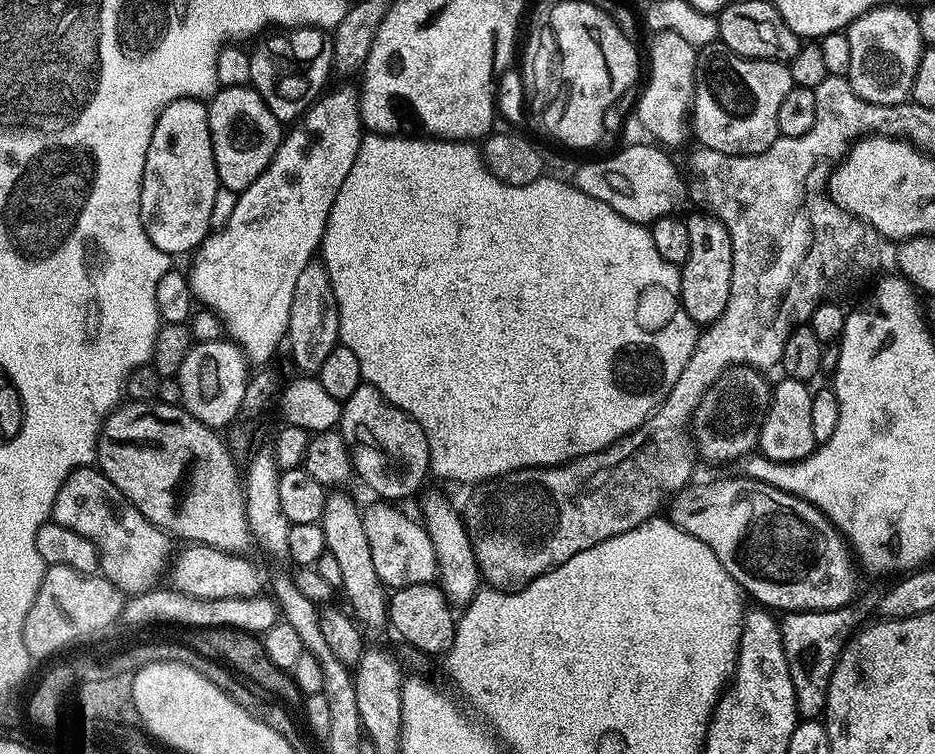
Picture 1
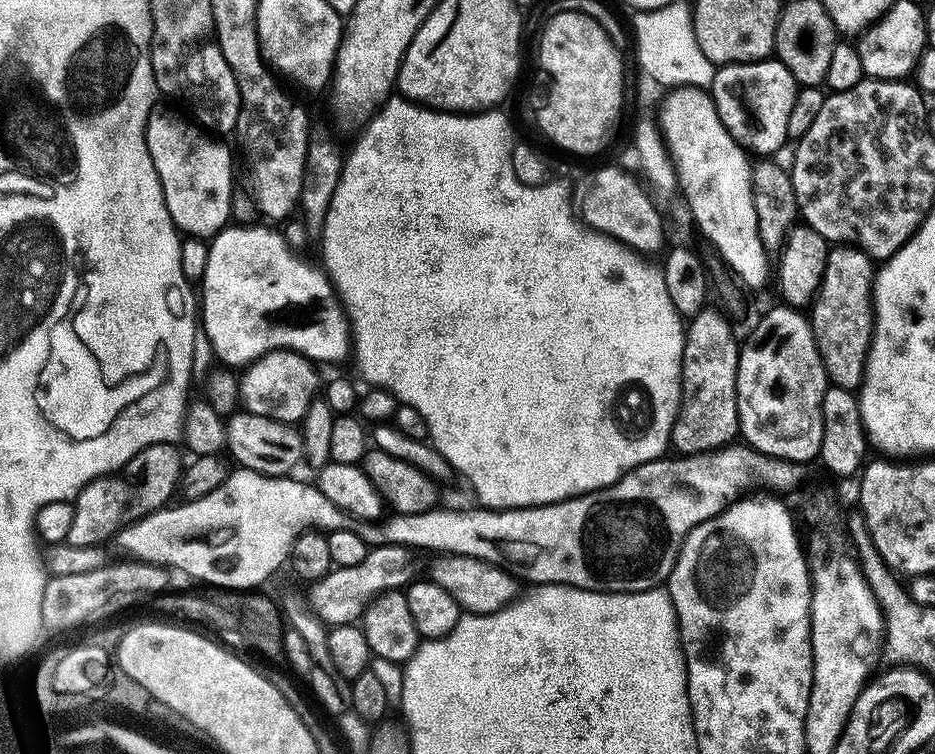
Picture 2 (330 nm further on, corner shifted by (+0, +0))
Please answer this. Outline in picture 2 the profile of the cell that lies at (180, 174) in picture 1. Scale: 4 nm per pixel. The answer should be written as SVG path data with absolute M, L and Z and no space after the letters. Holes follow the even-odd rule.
M154 110L148 119L148 125L144 133L146 134L146 146L150 150L150 158L154 162L154 170L158 170L158 178L162 182L162 190L166 198L166 210L170 210L170 218L176 223L177 229L181 233L187 234L189 237L211 238L216 233L221 232L229 223L232 215L232 202L234 193L232 193L232 156L234 160L234 152L227 148L224 144L219 144L219 139L213 138L211 135L205 134L195 123L183 120L180 116L171 116L168 112L160 112L161 110Z

